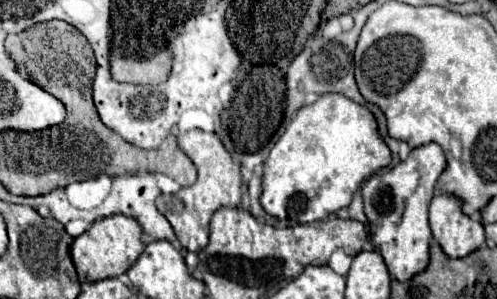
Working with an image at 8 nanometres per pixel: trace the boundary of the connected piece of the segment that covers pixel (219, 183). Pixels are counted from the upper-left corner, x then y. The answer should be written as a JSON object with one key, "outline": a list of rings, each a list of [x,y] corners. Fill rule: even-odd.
{"outline":[[[192,129],[178,137],[178,145],[198,169],[198,181],[194,185],[181,188],[177,193],[161,194],[156,199],[156,207],[172,225],[182,247],[196,253],[196,251],[202,251],[208,243],[208,223],[212,213],[222,205],[228,205],[228,207],[240,205],[242,177],[240,177],[240,165],[234,165],[230,153],[224,149],[216,133]]]}

